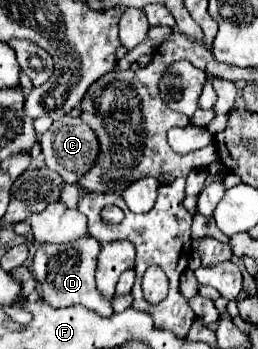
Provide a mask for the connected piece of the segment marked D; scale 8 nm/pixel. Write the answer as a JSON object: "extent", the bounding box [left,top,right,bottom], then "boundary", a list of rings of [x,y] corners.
{"extent":[32,238,112,316],"boundary":[[[80,238],[76,242],[66,244],[42,244],[32,260],[32,274],[40,284],[40,296],[44,302],[48,302],[52,308],[64,308],[64,306],[86,306],[88,310],[100,314],[100,316],[112,316],[112,304],[104,300],[94,284],[94,268],[96,268],[96,256],[98,256],[100,244],[96,238]]]}

